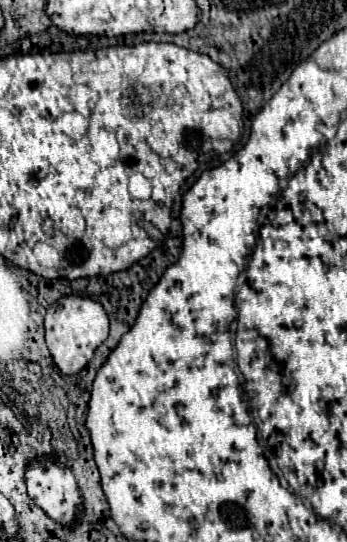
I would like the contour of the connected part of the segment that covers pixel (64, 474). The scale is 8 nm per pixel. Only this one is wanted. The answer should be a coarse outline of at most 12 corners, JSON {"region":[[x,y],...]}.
{"region":[[50,457],[26,469],[28,495],[48,517],[74,523],[82,495]]}

